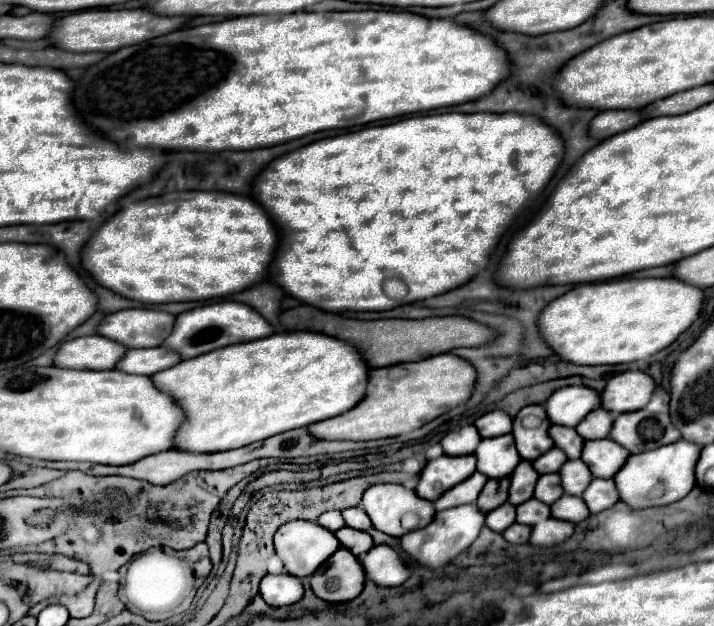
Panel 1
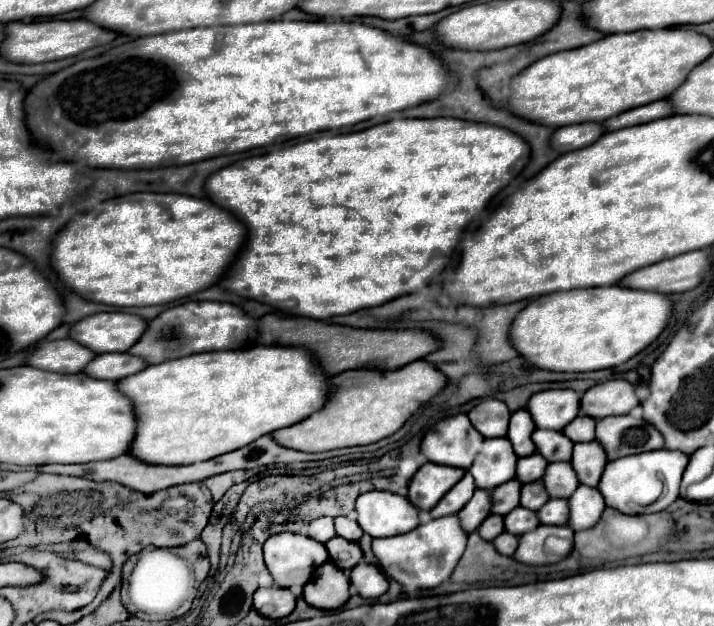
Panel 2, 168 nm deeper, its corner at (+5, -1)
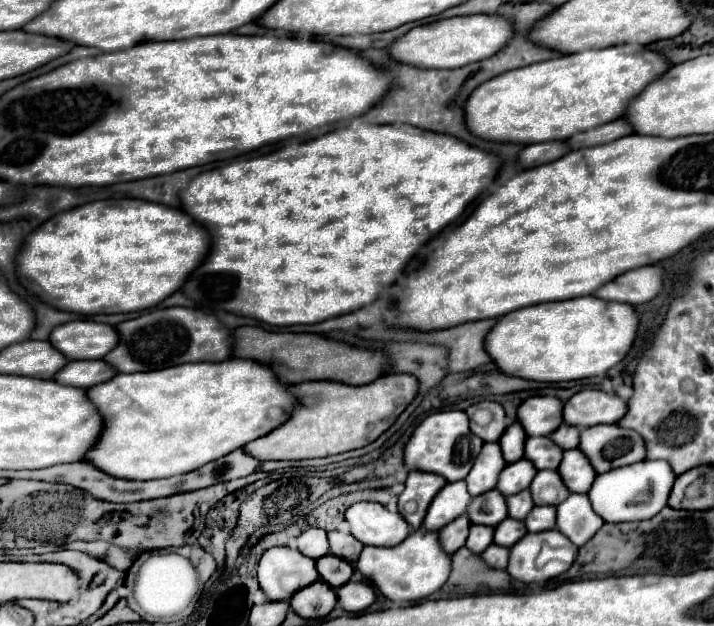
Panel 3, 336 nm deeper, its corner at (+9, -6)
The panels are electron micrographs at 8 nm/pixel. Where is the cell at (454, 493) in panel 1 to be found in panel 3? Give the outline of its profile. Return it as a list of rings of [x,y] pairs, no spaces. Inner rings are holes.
[[[450,482],[446,484],[436,498],[432,500],[428,514],[424,518],[424,528],[428,532],[438,532],[440,528],[444,528],[446,524],[450,524],[452,520],[456,520],[458,516],[462,516],[468,508],[470,502],[470,494],[466,490],[466,482]]]

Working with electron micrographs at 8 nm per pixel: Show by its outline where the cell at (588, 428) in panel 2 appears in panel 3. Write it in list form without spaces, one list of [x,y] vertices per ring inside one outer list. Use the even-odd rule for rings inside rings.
[[[562,424],[558,430],[552,432],[550,436],[554,440],[556,446],[560,446],[562,450],[570,450],[570,448],[578,448],[578,440],[580,440],[580,432],[576,426],[568,426]]]

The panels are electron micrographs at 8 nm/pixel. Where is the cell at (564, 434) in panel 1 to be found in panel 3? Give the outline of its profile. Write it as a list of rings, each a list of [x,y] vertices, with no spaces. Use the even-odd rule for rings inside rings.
[[[528,438],[526,446],[524,446],[524,458],[530,460],[536,470],[556,470],[556,466],[560,464],[562,458],[562,450],[548,438]]]

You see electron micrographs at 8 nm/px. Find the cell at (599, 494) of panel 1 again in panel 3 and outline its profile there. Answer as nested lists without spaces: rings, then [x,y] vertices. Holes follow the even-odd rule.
[[[570,494],[556,510],[556,528],[576,546],[586,544],[604,524],[592,510],[586,494]]]

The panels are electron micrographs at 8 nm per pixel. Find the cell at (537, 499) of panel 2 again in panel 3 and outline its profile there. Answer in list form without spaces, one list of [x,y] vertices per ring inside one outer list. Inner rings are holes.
[[[524,490],[520,494],[508,496],[506,498],[506,504],[508,504],[508,516],[514,518],[514,520],[524,520],[528,516],[528,512],[534,508],[530,490]]]

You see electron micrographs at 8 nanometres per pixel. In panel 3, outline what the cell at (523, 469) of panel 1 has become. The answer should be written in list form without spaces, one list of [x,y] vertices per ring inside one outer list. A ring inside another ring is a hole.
[[[490,490],[488,494],[480,494],[472,498],[466,516],[472,524],[484,524],[484,526],[498,526],[506,516],[506,500],[498,490]]]

